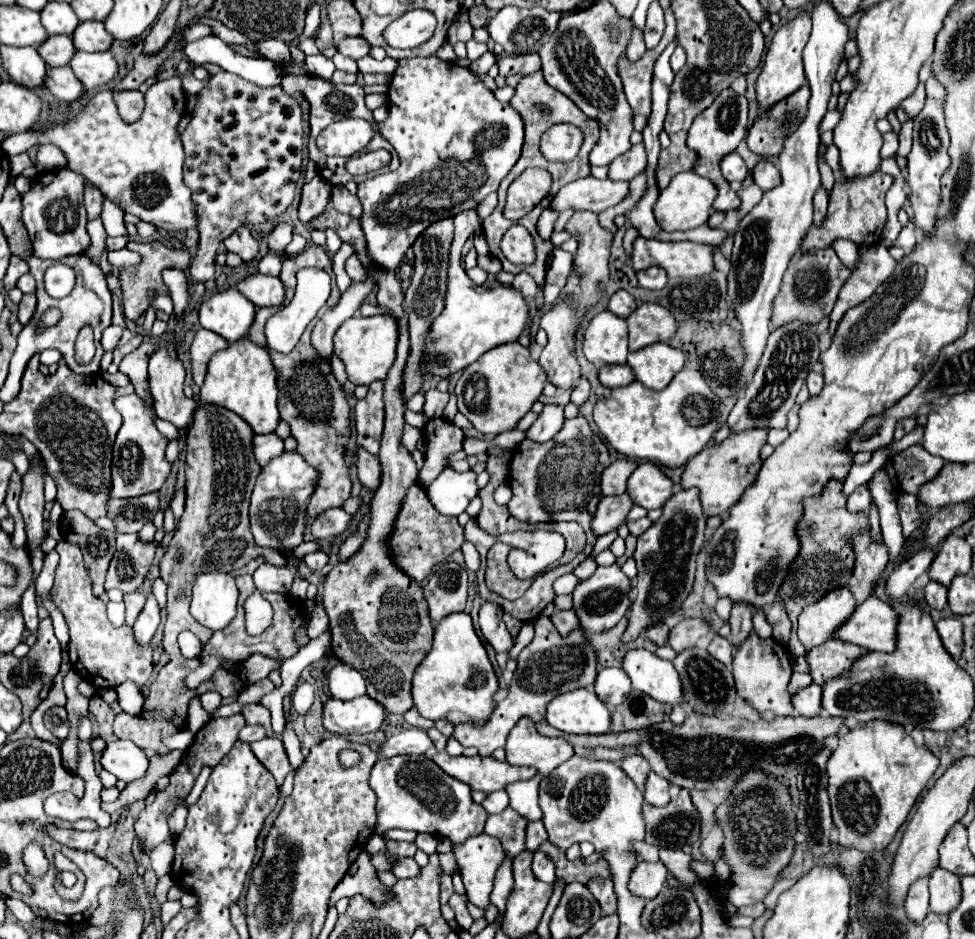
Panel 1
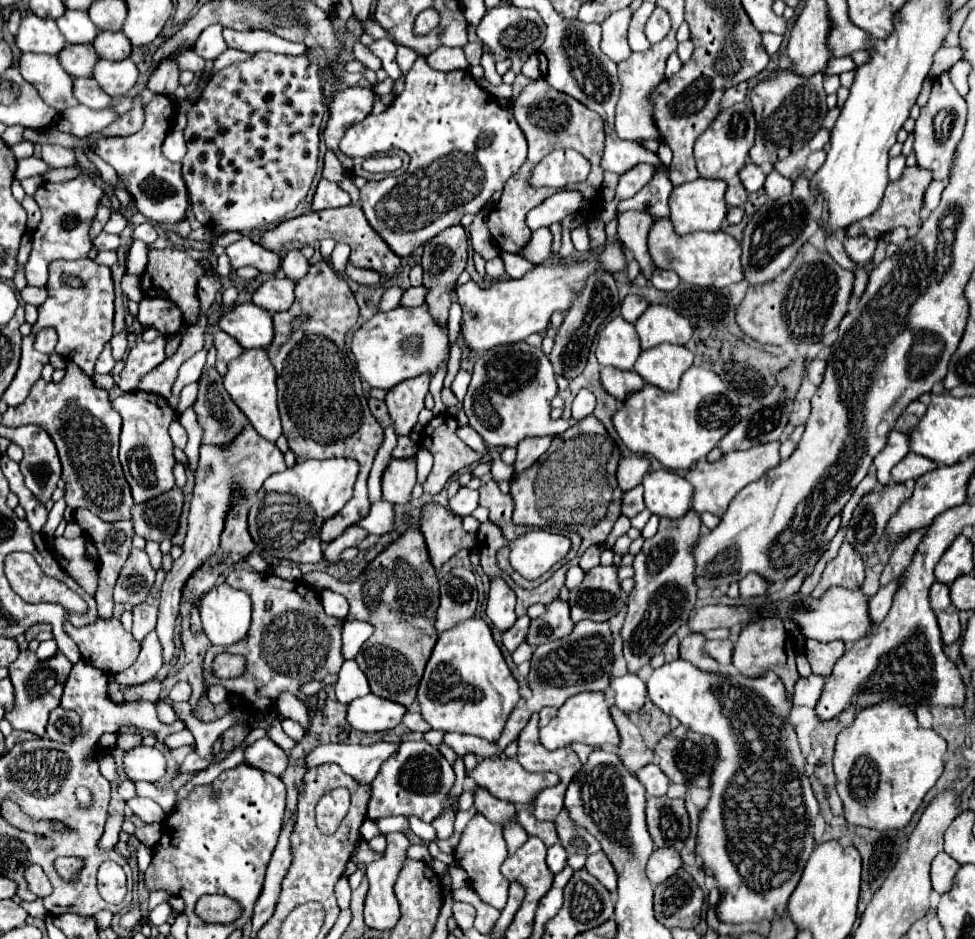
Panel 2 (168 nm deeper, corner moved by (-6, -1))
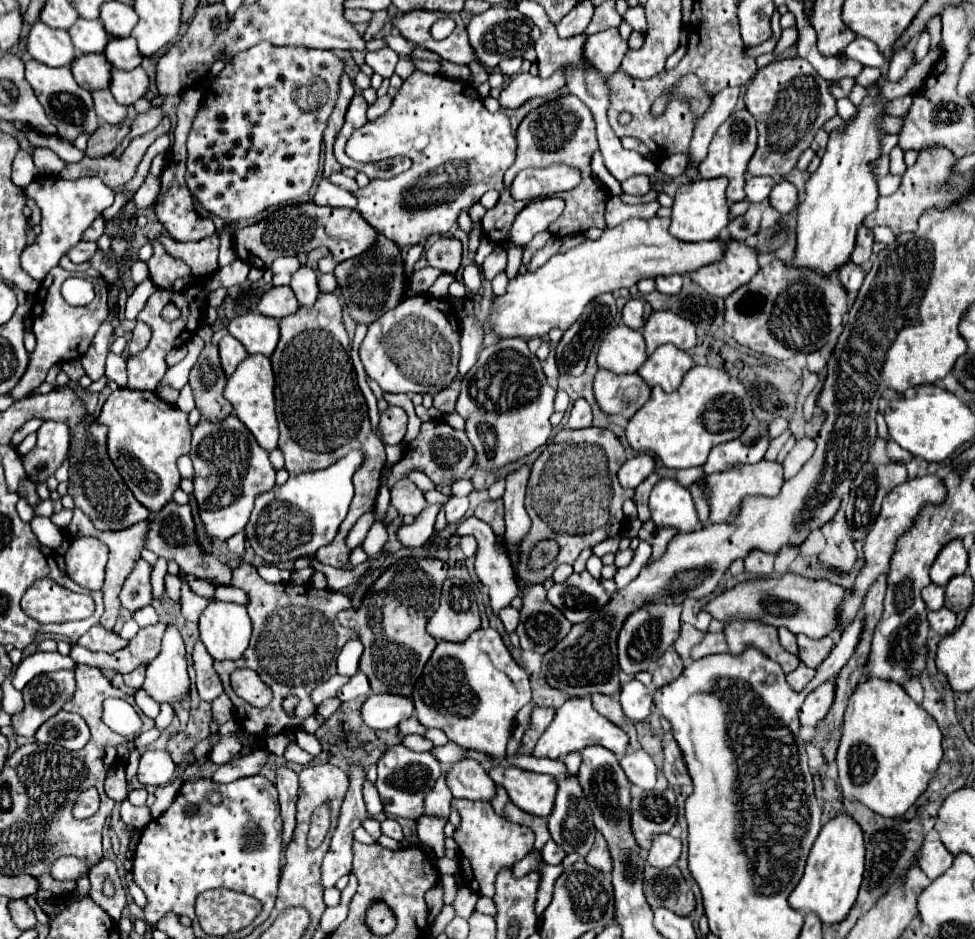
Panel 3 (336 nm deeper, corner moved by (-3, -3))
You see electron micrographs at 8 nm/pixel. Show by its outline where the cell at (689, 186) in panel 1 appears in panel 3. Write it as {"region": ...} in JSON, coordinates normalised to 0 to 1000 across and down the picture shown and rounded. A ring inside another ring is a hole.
{"region":[[[715,191],[713,195],[696,197],[688,227],[688,250],[698,257],[729,257],[735,255],[748,237],[748,220],[744,214],[746,191]]]}

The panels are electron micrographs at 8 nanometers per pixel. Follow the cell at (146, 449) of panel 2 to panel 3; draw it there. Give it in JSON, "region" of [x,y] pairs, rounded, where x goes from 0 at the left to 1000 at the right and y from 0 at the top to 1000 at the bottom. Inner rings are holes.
{"region":[[[120,414],[108,427],[99,448],[112,455],[112,487],[138,531],[153,544],[163,544],[167,536],[175,534],[177,523],[184,519],[186,506],[182,499],[182,487],[194,482],[196,476],[192,440],[175,429],[169,429],[157,416]]]}

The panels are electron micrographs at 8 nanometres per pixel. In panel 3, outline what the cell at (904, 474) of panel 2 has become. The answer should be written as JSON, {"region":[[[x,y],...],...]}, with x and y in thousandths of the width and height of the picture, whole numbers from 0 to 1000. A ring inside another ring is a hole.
{"region":[[[918,470],[910,472],[910,485],[916,493],[930,493],[932,489],[936,489],[936,485],[932,480],[926,480]]]}

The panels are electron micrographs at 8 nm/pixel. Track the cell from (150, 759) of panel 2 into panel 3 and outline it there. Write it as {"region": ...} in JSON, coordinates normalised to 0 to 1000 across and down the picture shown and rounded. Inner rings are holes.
{"region":[[[151,798],[143,808],[141,830],[151,838],[163,838],[177,830],[179,813],[171,800],[157,800]]]}

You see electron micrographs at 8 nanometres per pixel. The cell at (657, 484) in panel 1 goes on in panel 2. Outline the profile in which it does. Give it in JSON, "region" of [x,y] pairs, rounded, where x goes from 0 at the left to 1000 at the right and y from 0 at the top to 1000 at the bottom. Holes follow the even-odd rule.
{"region":[[[677,499],[661,508],[661,536],[675,548],[685,553],[702,551],[710,542],[710,517],[691,502]]]}

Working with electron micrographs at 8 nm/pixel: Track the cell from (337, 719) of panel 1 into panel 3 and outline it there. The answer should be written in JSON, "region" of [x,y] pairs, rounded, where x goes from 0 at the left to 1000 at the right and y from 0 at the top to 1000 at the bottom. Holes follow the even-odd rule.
{"region":[[[378,740],[370,753],[370,766],[381,776],[403,776],[424,761],[424,749],[411,740]]]}

